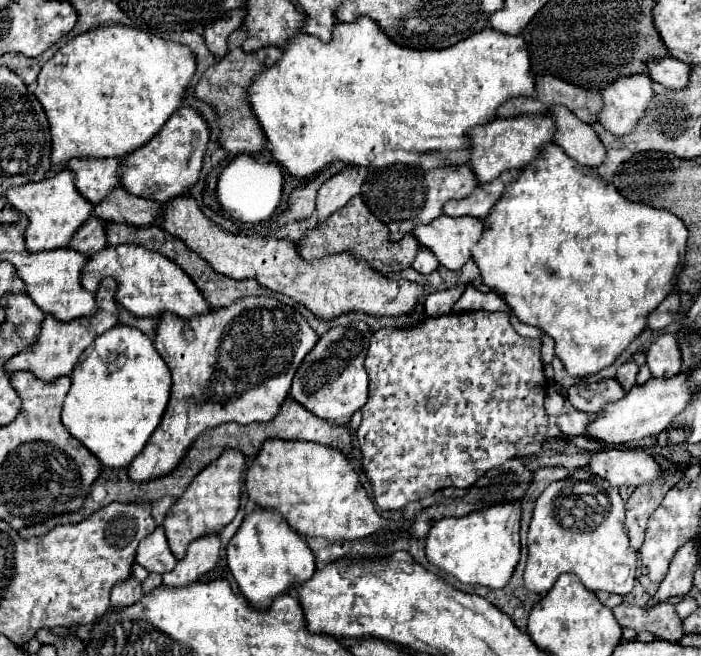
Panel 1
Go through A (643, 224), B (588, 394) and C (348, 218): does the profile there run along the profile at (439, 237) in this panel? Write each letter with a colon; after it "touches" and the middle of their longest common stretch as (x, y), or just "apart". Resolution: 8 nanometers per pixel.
A: touches (478, 239)
B: apart
C: touches (416, 239)

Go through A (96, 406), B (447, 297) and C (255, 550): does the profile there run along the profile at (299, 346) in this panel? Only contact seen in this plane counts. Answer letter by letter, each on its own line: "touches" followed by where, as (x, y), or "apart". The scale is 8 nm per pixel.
A: touches (166, 405)
B: apart
C: apart

